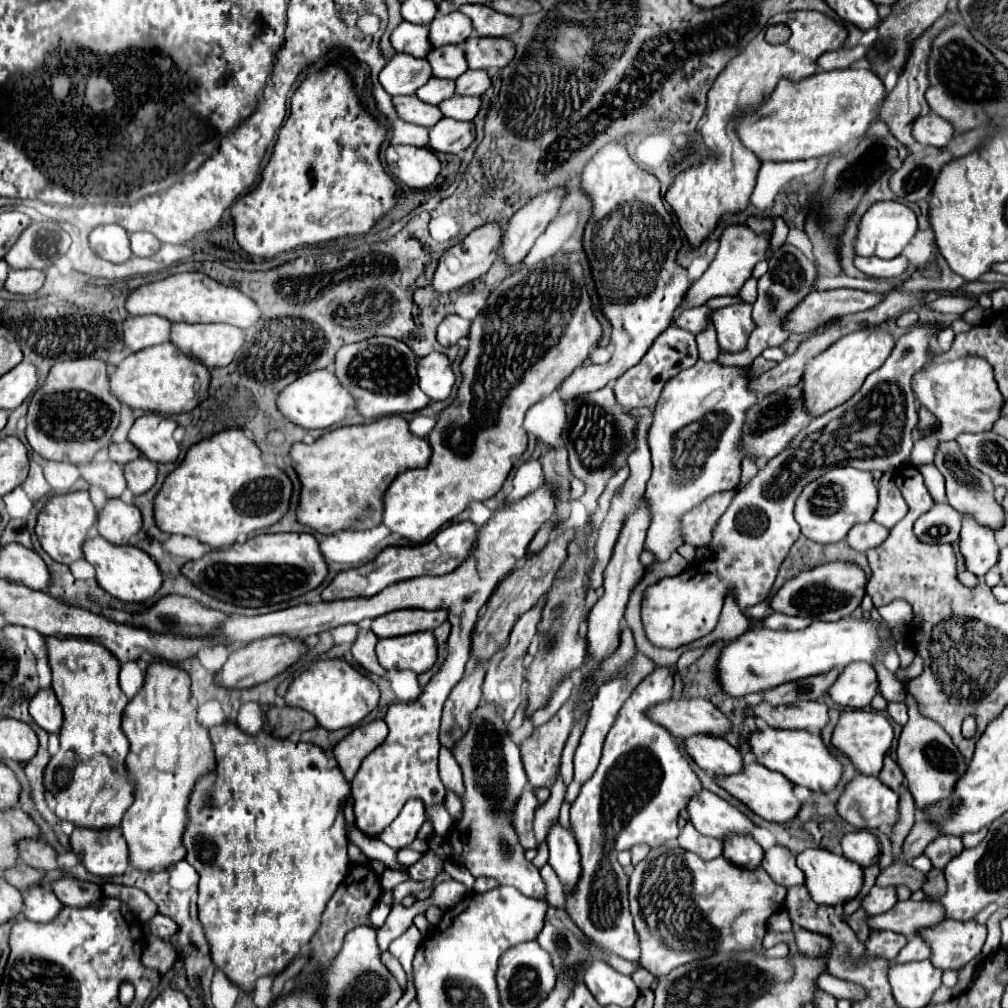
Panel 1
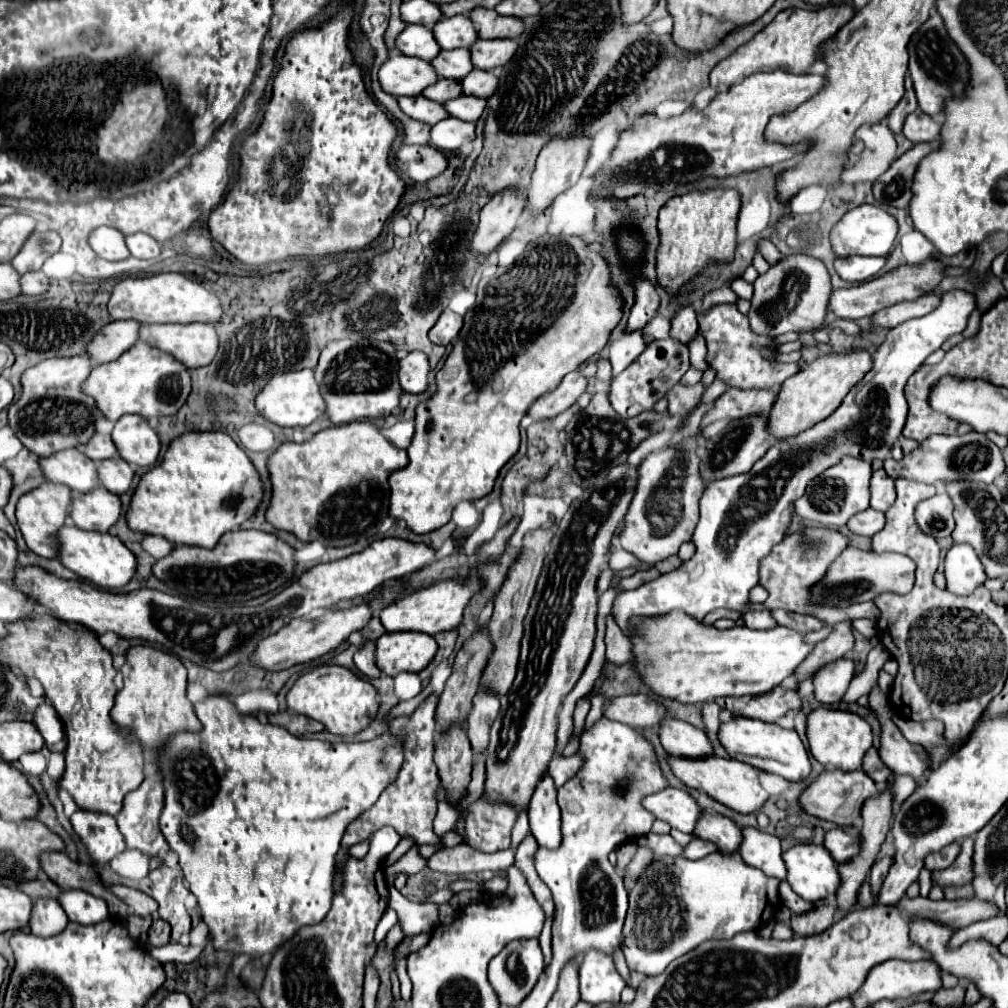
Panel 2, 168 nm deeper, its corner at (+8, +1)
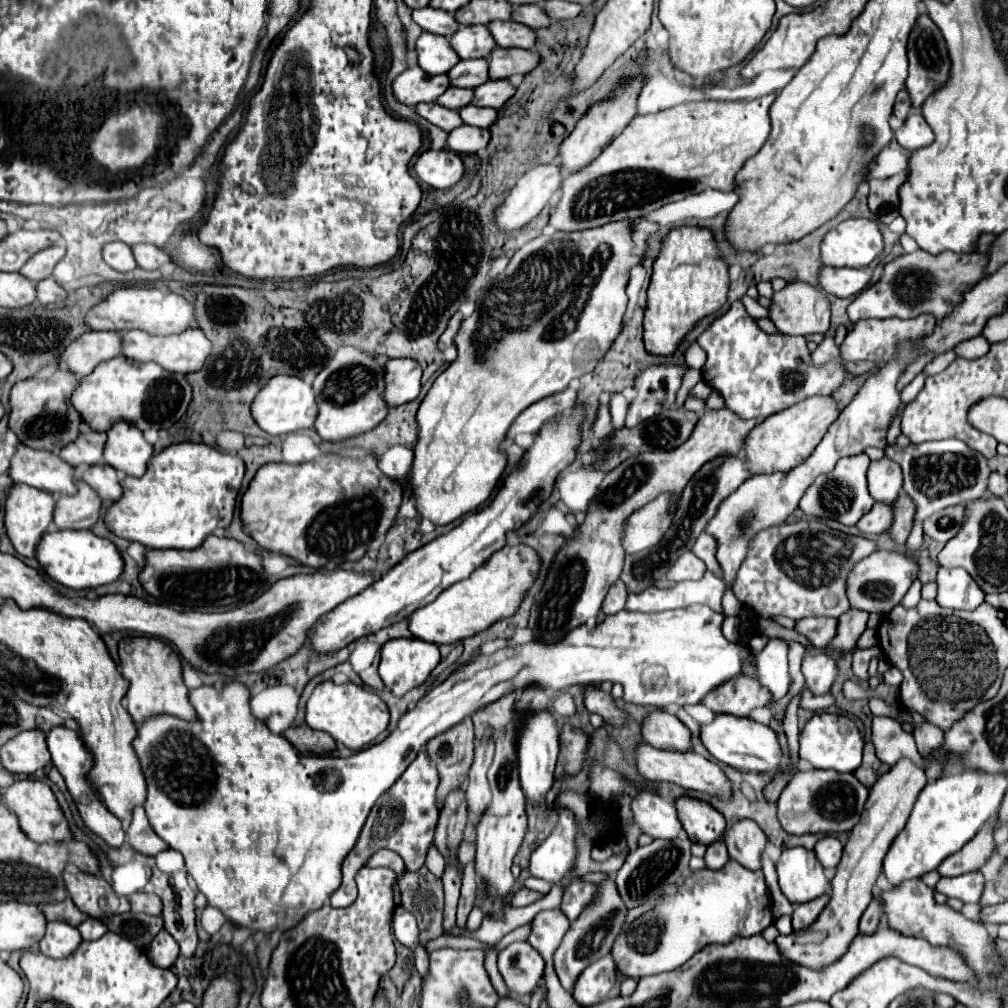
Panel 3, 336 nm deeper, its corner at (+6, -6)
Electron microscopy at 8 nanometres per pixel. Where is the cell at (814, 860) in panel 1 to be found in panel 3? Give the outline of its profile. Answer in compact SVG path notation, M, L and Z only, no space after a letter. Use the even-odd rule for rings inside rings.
M787 848L777 862L781 892L793 902L803 904L823 896L829 890L829 878L813 850Z

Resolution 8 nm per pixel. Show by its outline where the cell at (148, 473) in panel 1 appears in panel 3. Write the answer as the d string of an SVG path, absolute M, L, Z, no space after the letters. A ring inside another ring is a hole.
M95 464L83 468L85 474L81 472L81 478L101 496L107 500L119 500L123 496L121 488L121 474L109 466L109 464Z

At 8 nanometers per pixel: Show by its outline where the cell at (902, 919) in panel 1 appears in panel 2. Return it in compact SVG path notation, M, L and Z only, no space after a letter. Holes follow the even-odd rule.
M915 897L915 899L903 899L899 901L899 907L903 909L903 913L907 917L911 915L919 915L919 917L927 917L927 919L935 919L941 921L945 925L951 927L967 927L975 921L983 921L987 917L995 917L999 915L999 907L993 901L985 901L985 899L953 899L953 901L931 901L925 897Z

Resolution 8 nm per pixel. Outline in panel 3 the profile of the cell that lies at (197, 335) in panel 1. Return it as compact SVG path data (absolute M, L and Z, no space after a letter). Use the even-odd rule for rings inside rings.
M189 328L181 334L169 334L169 336L153 336L143 330L129 330L123 334L123 354L137 362L157 362L165 370L191 374L199 372L205 366L211 354L211 344L199 328Z

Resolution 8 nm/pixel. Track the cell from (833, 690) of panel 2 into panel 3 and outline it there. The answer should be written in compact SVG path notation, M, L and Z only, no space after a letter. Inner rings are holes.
M813 654L813 656L805 656L803 660L803 676L805 676L805 684L813 694L827 694L831 692L835 680L837 680L837 662L827 656L827 654Z

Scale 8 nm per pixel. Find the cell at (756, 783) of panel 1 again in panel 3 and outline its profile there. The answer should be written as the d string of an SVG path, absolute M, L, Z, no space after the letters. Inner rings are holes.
M641 744L637 748L637 768L647 780L659 780L659 782L673 782L685 790L697 790L703 794L717 796L723 802L729 802L733 798L733 786L727 774L711 760L695 754L695 752L665 752L665 750L655 750L649 744Z

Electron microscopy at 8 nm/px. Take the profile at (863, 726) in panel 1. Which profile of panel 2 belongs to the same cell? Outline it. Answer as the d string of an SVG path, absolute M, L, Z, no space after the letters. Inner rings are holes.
M817 707L807 715L807 741L811 755L825 767L835 767L843 771L861 769L863 755L873 745L873 735L869 723L849 711Z

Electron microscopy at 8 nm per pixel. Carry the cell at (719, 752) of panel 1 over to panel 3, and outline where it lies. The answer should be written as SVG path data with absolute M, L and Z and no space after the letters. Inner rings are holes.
M657 710L647 716L643 724L643 738L647 744L659 750L669 752L691 752L691 732L689 728L675 716L665 710Z

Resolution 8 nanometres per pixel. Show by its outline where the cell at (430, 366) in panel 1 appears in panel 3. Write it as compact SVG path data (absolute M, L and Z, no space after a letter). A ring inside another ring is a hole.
M397 358L385 364L385 398L389 406L401 406L419 396L421 366L413 358Z

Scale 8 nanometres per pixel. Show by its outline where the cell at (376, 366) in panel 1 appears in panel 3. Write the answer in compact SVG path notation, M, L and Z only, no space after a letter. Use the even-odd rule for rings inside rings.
M341 346L335 352L333 360L317 374L313 390L315 390L315 400L319 404L315 430L323 440L335 442L363 434L379 426L389 414L389 406L383 398L385 366L369 352L355 346Z

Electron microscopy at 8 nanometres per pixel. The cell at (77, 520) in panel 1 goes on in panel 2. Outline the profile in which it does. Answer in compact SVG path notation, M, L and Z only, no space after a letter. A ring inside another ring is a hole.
M41 483L39 487L31 489L29 493L21 495L15 507L15 517L17 517L17 527L27 543L27 547L47 559L55 559L57 555L57 543L55 543L55 533L59 531L59 527L65 525L65 521L69 519L69 505L71 505L71 489L67 489L65 485L55 485L55 483Z

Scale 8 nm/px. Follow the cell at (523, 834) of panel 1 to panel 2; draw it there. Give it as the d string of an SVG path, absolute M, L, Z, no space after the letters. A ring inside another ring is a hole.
M485 797L479 799L477 803L471 805L471 815L467 817L467 835L469 835L469 845L477 851L483 853L495 853L501 849L507 849L511 843L511 827L517 821L517 813L511 805L507 803L489 803Z

